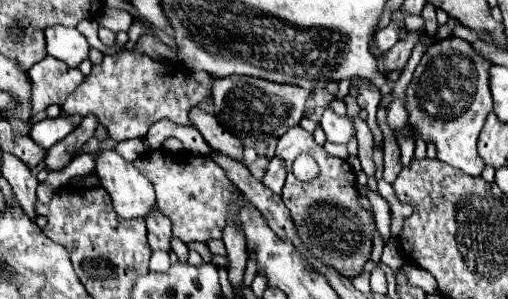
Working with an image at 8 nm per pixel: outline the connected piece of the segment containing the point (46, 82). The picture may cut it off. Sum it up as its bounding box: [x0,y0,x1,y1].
[30,55,84,113]

